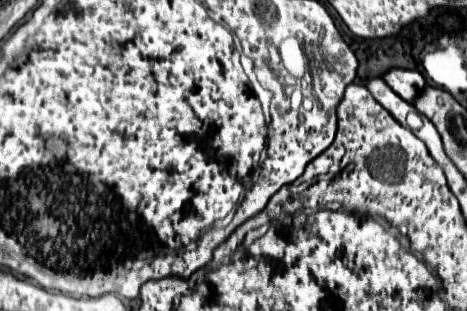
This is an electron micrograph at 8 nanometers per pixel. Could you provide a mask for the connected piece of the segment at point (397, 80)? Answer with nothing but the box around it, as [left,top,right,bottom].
[383,68,425,102]

